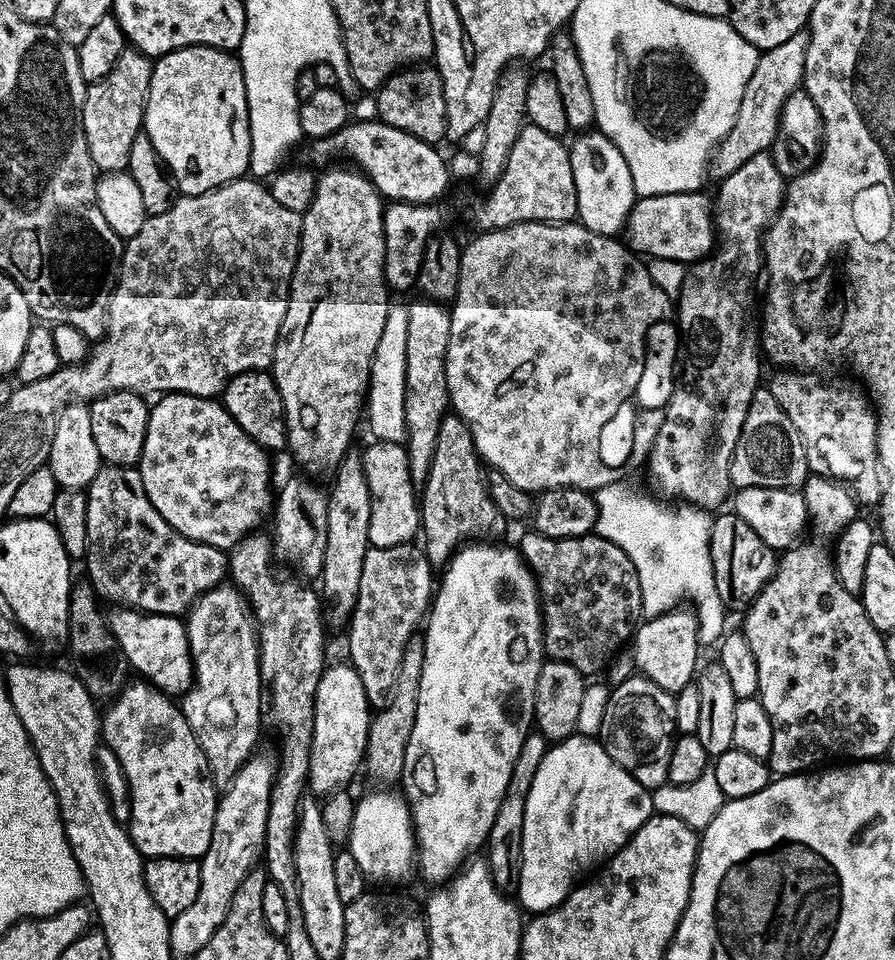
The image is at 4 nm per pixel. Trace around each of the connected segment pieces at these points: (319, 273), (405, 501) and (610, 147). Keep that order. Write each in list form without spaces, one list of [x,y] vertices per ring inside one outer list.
[[[328,166],[316,177],[314,202],[302,213],[300,221],[300,252],[296,255],[296,265],[292,275],[292,284],[288,288],[286,318],[280,327],[278,342],[274,346],[274,358],[270,373],[276,382],[284,407],[285,430],[287,432],[287,451],[305,468],[305,473],[331,473],[342,462],[342,458],[353,447],[352,435],[356,432],[356,423],[362,420],[362,405],[368,394],[368,382],[372,378],[372,359],[378,350],[378,338],[386,326],[386,314],[390,307],[390,289],[384,282],[384,209],[385,197],[367,180],[363,172],[352,166]]]
[[[373,439],[371,443],[372,445],[362,452],[366,486],[370,486],[369,545],[385,548],[411,544],[420,532],[420,501],[417,485],[410,474],[407,447],[403,443],[395,444],[378,439]]]
[[[585,130],[570,140],[570,166],[574,170],[576,187],[576,216],[579,223],[603,236],[619,237],[624,223],[637,202],[634,178],[630,178],[630,166],[622,158],[622,150],[599,130]]]

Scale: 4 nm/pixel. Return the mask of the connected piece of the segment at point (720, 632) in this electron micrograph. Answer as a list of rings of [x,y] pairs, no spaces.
[[[613,482],[602,490],[602,500],[604,496],[608,512],[606,508],[606,514],[597,521],[595,535],[617,541],[622,551],[640,567],[638,582],[642,586],[642,612],[645,617],[671,612],[679,605],[676,604],[679,600],[689,596],[696,603],[694,611],[701,645],[715,645],[726,632],[726,609],[722,598],[718,598],[714,566],[710,562],[713,513],[683,502],[665,502],[652,494],[636,496],[634,489],[620,483]]]

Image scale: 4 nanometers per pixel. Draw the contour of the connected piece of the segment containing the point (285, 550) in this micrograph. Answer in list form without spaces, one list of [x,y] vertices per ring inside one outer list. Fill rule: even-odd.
[[[301,477],[288,479],[275,497],[272,512],[273,553],[278,560],[298,562],[299,575],[308,580],[316,580],[319,579],[325,562],[328,497],[322,488],[320,490],[306,480],[307,477]]]

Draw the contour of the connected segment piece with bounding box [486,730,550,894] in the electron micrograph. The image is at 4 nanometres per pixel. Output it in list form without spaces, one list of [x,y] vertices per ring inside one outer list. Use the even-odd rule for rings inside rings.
[[[529,731],[522,742],[522,750],[518,750],[518,758],[514,761],[514,770],[510,770],[510,782],[506,785],[506,794],[502,794],[502,802],[498,806],[498,814],[494,814],[494,826],[490,826],[486,845],[486,863],[494,878],[494,886],[505,894],[512,894],[519,889],[522,874],[522,822],[526,822],[526,798],[530,798],[530,786],[534,786],[534,774],[538,774],[538,766],[542,766],[542,758],[546,758],[550,747],[541,732]]]

